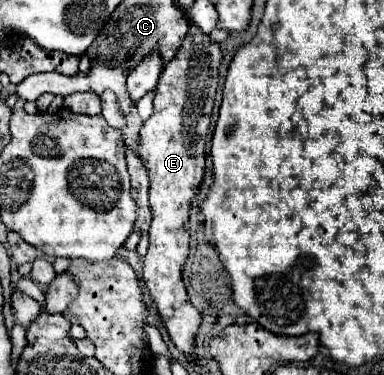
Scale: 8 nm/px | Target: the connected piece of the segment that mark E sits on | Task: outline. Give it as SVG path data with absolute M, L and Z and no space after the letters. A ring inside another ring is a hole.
M196 24L178 48L176 56L164 64L154 96L154 114L140 128L138 154L142 154L150 178L150 244L144 258L144 282L152 300L168 328L170 340L188 356L192 356L194 336L202 322L200 312L190 304L184 282L182 264L188 256L188 210L204 178L204 136L210 130L210 116L218 88L218 68L222 62L222 48L202 32Z

